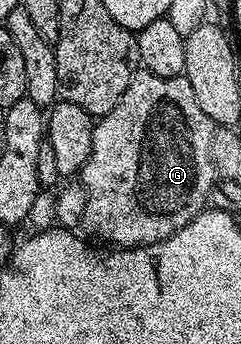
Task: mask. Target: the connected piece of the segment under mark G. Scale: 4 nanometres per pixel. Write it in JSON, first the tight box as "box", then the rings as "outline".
{"box":[82,71,218,247],"outline":[[[147,71],[133,73],[130,87],[122,91],[122,99],[92,127],[92,150],[82,170],[86,191],[83,224],[112,247],[153,245],[186,227],[190,219],[204,212],[218,181],[212,162],[212,136],[216,128],[206,111],[198,107],[194,87],[190,87],[187,77],[163,77]]]}

